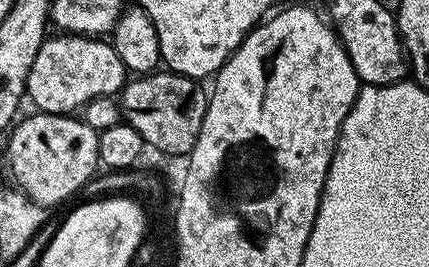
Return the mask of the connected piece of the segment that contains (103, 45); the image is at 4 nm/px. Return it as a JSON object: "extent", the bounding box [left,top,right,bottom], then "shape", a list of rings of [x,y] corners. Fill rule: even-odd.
{"extent":[25,35,127,115],"shape":[[[84,35],[57,36],[61,37],[50,36],[41,44],[27,75],[25,92],[40,112],[73,115],[91,99],[120,94],[127,84],[127,70],[108,40]]]}

